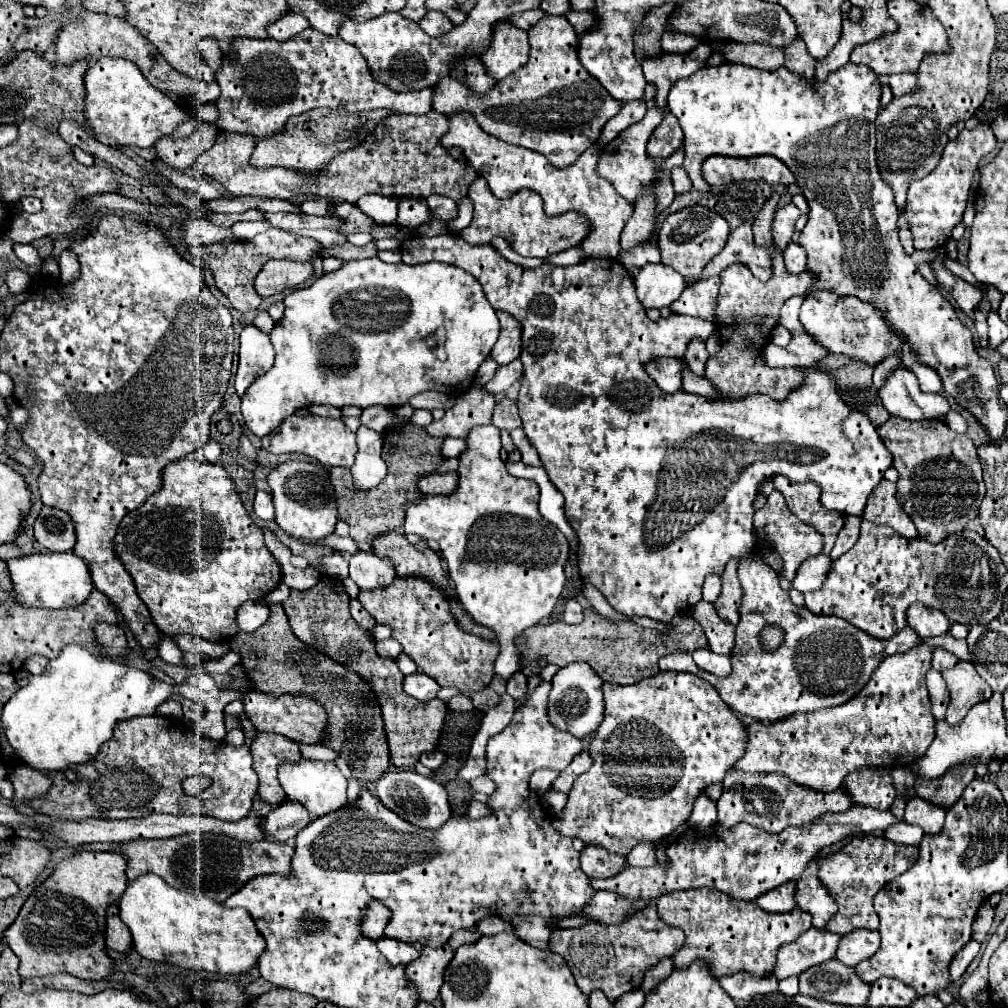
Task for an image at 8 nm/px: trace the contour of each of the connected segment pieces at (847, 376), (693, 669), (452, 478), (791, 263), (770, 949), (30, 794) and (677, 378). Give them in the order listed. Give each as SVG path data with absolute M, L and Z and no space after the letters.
M830 354L816 368L834 374L844 402L856 410L868 412L872 424L882 426L890 414L884 410L878 390L872 388L872 366L862 360L848 358L846 354Z
M674 652L674 654L668 654L668 656L662 656L660 658L660 670L674 670L674 672L688 672L688 674L696 674L696 676L702 676L706 680L710 680L714 686L718 684L718 678L714 678L710 672L704 672L696 666L696 662L692 660L692 656L688 652Z
M444 472L444 474L428 474L426 480L420 480L420 490L432 496L448 496L458 488L458 472Z
M796 242L788 244L784 250L784 264L788 272L794 272L794 274L804 272L806 270L806 250Z
M696 888L696 890L672 892L672 894L660 896L656 900L656 908L658 908L658 916L666 924L678 926L686 934L684 946L672 956L674 966L686 968L692 960L702 958L702 960L710 962L712 974L716 974L716 976L726 976L726 974L736 974L736 972L750 972L756 976L768 976L774 968L778 948L786 942L796 940L800 934L804 934L812 926L808 912L804 912L800 908L794 908L794 910L782 912L782 914L770 914L770 912L764 912L762 908L758 908L754 902L744 904L744 900L732 900L730 896L724 896L724 892L716 892L712 888L700 888L700 890Z
M26 766L12 768L8 780L14 784L14 802L24 802L42 796L50 788L50 780L46 780L44 774Z
M656 358L646 366L646 372L664 392L678 392L682 390L682 368L684 360L680 358Z

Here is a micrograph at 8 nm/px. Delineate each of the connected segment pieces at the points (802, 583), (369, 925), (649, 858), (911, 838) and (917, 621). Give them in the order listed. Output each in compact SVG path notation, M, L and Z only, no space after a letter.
M820 553L818 556L812 556L812 560L806 560L800 566L800 572L796 574L796 580L792 582L792 586L798 592L802 592L802 594L820 590L820 586L826 580L826 574L828 574L830 564L832 564L832 560L825 554Z
M372 900L364 910L362 910L362 934L370 940L378 940L384 936L384 926L388 924L390 920L390 912L388 908L384 908L382 902L378 900Z
M638 844L628 856L628 866L654 866L656 858L652 852L652 844Z
M898 822L898 824L892 824L888 826L884 832L882 832L884 838L888 838L890 842L900 842L900 844L910 844L910 846L918 846L924 832L920 826L912 826L912 824L906 824L906 822Z
M912 604L906 612L906 622L920 638L940 636L950 628L950 620L942 612L936 612L936 608L928 608L924 604Z

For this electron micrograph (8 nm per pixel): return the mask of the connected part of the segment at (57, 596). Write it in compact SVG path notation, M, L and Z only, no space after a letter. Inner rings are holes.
M50 552L50 554L30 554L24 558L8 560L8 570L14 582L16 598L24 606L38 608L66 608L82 604L92 592L92 576L88 560L76 556L74 552Z

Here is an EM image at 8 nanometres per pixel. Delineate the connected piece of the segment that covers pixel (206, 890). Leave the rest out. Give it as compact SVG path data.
M194 832L188 836L176 836L166 840L132 840L124 842L112 852L126 856L126 876L134 880L140 874L154 872L168 880L174 888L208 896L216 902L224 902L230 894L242 888L250 878L260 874L292 874L294 846L288 842L240 842L224 834Z

